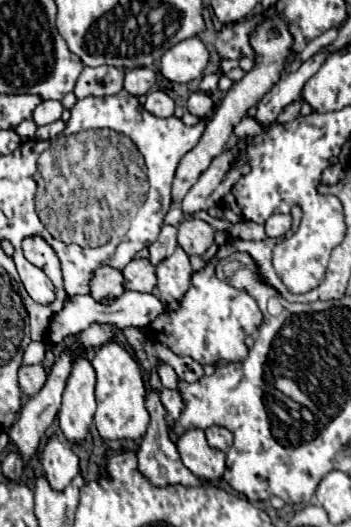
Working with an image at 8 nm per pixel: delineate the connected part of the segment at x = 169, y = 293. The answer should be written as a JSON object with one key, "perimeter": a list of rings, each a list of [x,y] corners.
{"perimeter":[[[175,248],[171,256],[167,256],[161,264],[157,264],[157,288],[161,292],[161,302],[167,310],[177,308],[181,296],[185,296],[189,288],[189,280],[193,268],[189,264],[189,256],[183,248]]]}

